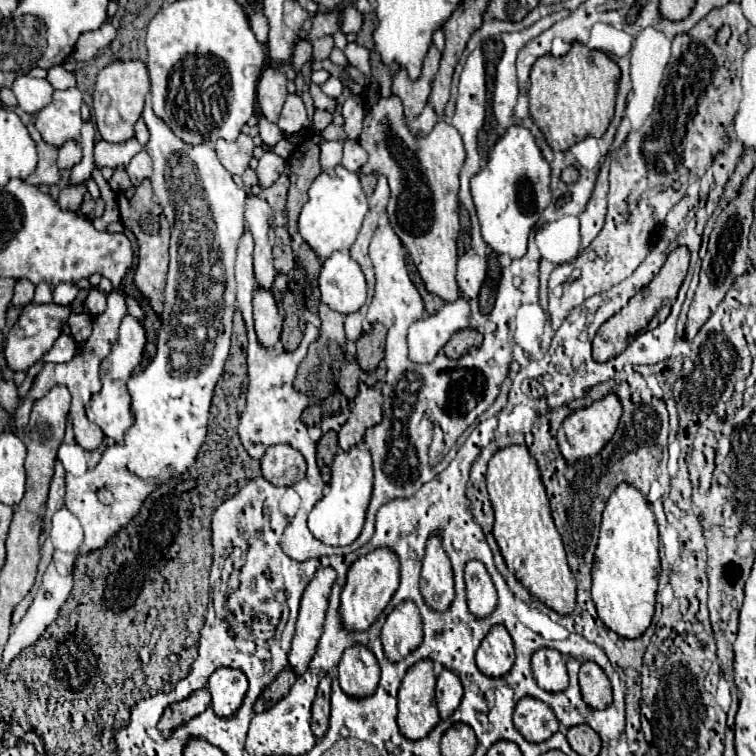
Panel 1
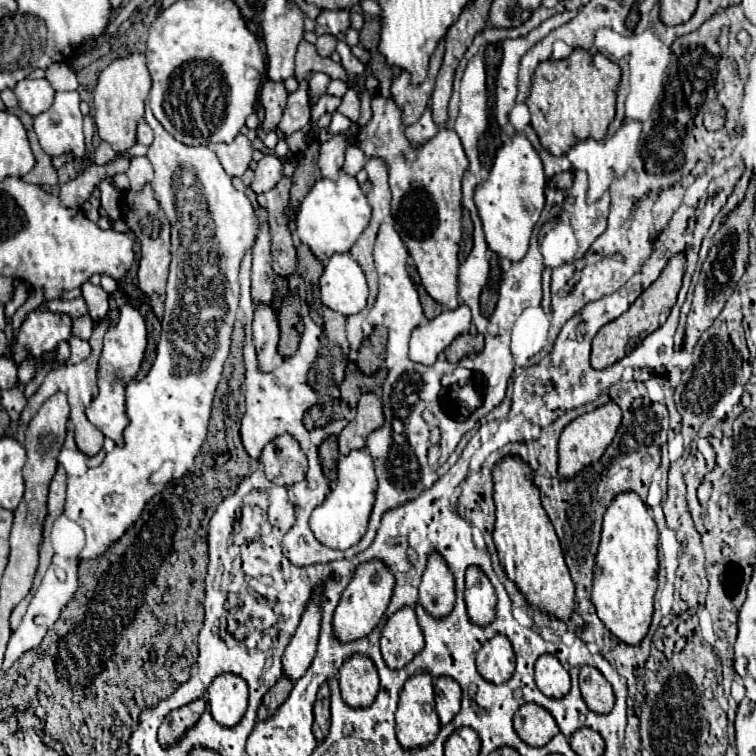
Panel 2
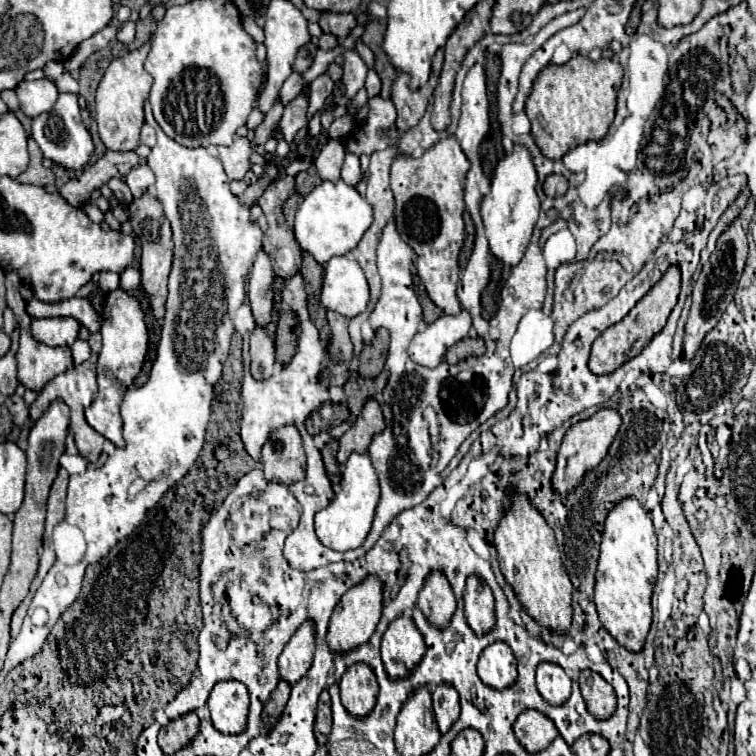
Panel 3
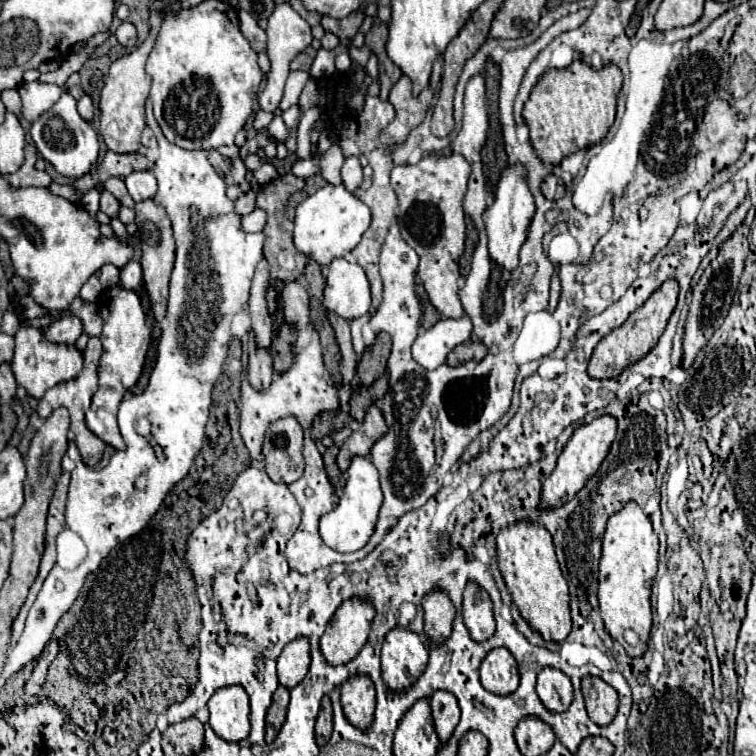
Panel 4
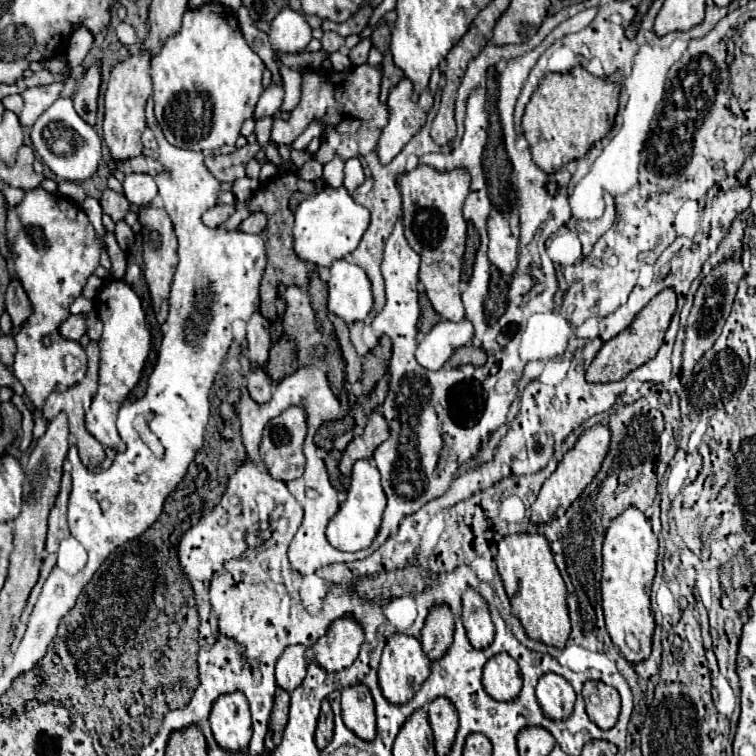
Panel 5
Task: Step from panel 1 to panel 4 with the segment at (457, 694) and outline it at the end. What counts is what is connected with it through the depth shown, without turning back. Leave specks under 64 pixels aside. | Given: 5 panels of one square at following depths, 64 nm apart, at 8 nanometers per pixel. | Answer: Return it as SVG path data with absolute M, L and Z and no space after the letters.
M438 690L430 698L430 708L432 708L434 728L436 728L436 734L440 738L440 746L444 746L450 740L450 736L452 736L458 720L460 720L458 702L452 694L448 694L444 690Z

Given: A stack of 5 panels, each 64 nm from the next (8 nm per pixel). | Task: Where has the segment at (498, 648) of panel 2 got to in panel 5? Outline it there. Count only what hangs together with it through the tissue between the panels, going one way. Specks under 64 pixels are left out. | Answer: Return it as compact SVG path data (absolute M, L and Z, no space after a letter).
M508 654L492 656L484 666L484 690L498 702L512 702L522 690L520 668Z

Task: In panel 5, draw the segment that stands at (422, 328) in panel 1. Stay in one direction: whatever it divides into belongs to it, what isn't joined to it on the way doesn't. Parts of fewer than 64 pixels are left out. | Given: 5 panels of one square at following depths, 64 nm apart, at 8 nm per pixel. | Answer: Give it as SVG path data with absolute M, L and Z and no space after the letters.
M468 320L462 322L438 322L418 344L416 360L426 370L440 370L456 348L466 346L474 336L474 328Z

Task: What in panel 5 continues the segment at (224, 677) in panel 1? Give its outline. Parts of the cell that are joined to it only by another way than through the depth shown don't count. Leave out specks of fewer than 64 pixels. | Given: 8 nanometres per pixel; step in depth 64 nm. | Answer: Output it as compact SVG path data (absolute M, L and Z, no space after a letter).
M224 694L210 714L212 734L222 750L244 752L252 738L250 710L244 694Z

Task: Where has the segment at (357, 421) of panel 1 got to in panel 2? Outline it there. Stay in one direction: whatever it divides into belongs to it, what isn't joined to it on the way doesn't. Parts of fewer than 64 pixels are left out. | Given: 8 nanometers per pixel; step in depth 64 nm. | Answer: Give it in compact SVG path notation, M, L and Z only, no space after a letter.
M368 392L358 402L356 418L340 432L340 454L346 456L350 450L360 450L366 446L366 438L384 426L382 402L376 394Z

